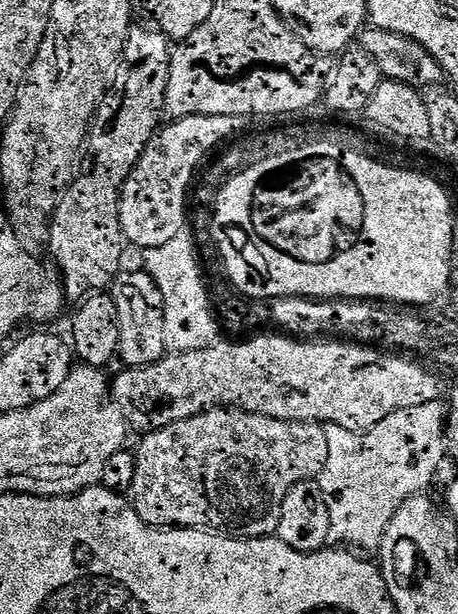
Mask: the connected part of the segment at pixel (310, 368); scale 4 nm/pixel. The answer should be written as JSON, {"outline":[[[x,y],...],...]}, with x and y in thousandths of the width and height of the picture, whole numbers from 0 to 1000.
{"outline":[[[607,539],[590,541],[598,542],[581,542],[574,549],[502,552],[511,555],[478,552],[443,568],[400,575],[365,573],[330,594],[269,599],[269,607],[238,629],[238,645],[264,684],[286,700],[310,699],[312,707],[330,705],[334,699],[356,699],[386,686],[419,682],[478,663],[531,666],[614,686],[683,686],[705,694],[740,692],[771,705],[795,705],[856,669],[959,651],[954,617],[893,580],[871,578],[814,560],[766,559],[755,552],[681,555],[683,552],[644,552]]]}

